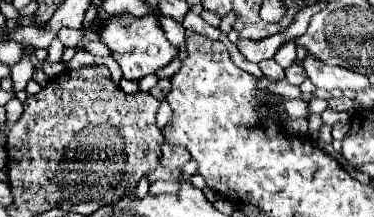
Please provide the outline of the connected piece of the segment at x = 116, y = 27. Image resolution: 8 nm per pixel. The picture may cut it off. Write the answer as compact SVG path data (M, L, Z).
M100 16L96 22L96 36L112 50L112 58L120 64L120 70L126 80L140 80L148 74L154 74L178 56L178 50L166 40L162 28L156 24L156 18L150 16Z

